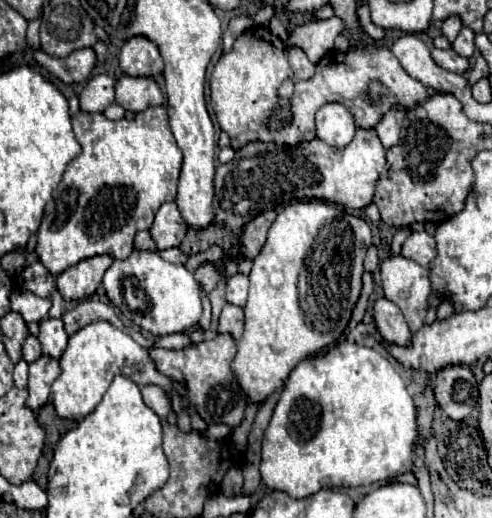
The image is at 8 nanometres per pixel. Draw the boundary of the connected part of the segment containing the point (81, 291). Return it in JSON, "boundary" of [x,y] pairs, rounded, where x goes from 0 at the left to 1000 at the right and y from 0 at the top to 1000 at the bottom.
{"boundary":[[[211,490],[211,494],[175,498],[167,506],[159,506],[154,514],[130,521],[114,537],[126,575],[134,583],[159,583],[159,579],[187,571],[195,564],[199,548],[207,544],[211,525],[224,517],[228,506],[232,506],[232,498]]]}

